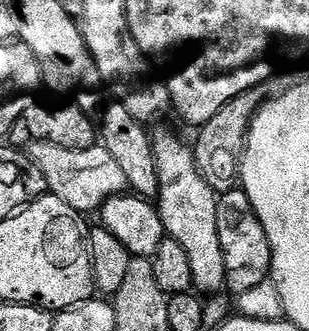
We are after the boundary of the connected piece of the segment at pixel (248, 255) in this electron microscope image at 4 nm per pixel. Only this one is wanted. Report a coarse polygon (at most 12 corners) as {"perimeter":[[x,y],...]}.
{"perimeter":[[240,186],[218,195],[225,288],[270,279],[267,230]]}

